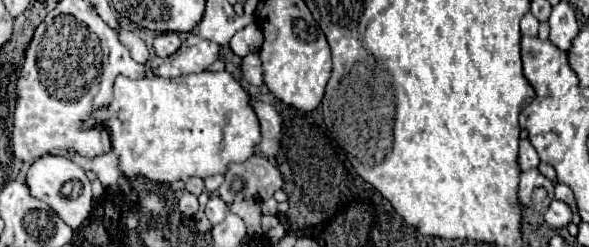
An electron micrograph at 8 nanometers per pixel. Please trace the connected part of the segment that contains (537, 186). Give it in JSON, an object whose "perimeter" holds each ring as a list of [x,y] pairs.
{"perimeter":[[[529,169],[521,173],[519,201],[523,207],[533,211],[545,211],[553,199],[553,183],[539,169]]]}

